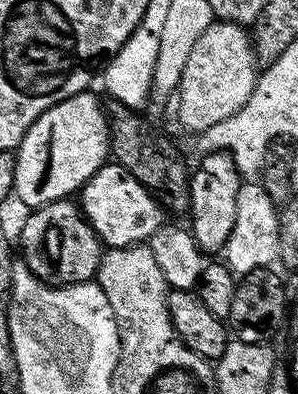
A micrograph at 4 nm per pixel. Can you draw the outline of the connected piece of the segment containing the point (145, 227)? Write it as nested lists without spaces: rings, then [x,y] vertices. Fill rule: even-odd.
[[[112,161],[103,164],[79,192],[79,206],[106,248],[144,244],[166,222],[167,211],[158,196],[130,172]]]

